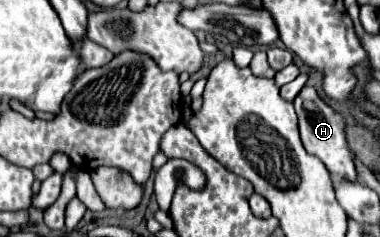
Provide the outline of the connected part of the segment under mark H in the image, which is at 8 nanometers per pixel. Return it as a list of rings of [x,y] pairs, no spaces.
[[[304,86],[302,92],[294,98],[294,108],[298,114],[298,126],[300,126],[300,138],[304,148],[320,158],[326,168],[330,170],[330,174],[336,180],[348,180],[348,182],[356,182],[356,168],[352,162],[352,152],[348,148],[346,136],[344,136],[344,120],[342,116],[338,116],[320,96],[312,86]]]

